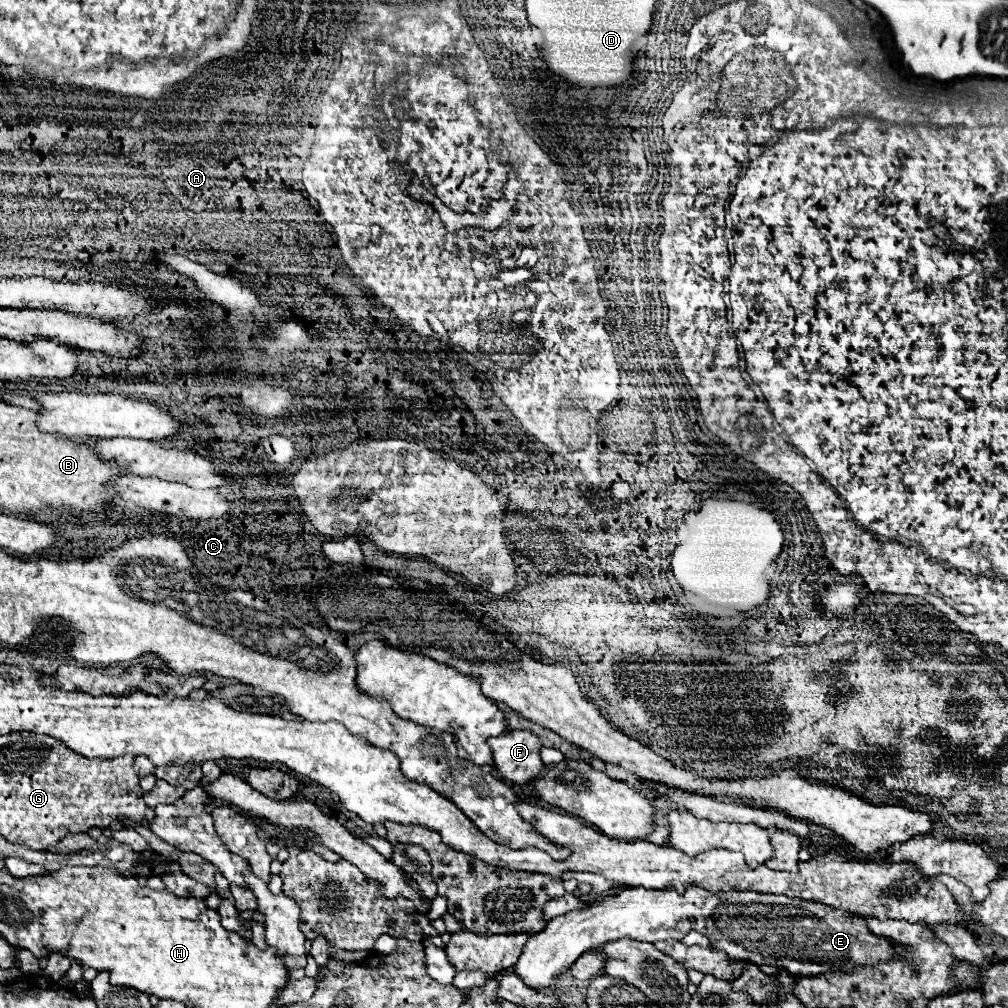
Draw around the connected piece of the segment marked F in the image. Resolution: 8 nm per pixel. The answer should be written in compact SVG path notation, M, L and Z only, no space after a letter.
M510 730L496 738L488 738L486 742L492 750L494 768L504 782L528 784L540 774L542 744L532 732Z

